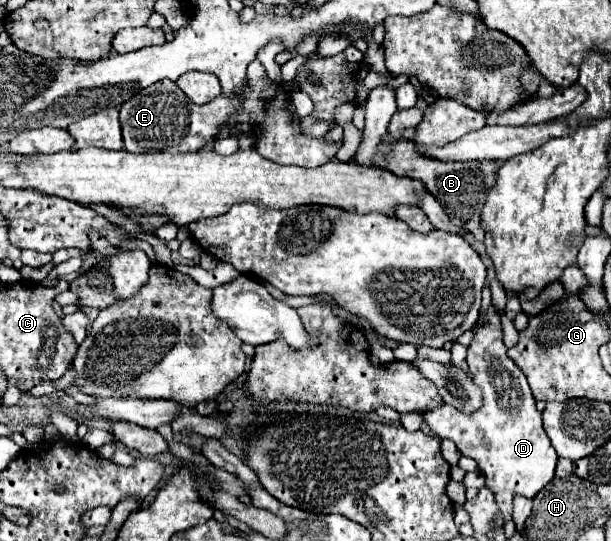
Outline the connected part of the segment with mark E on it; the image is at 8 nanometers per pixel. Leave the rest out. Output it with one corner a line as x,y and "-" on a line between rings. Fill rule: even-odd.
256,60
248,66
246,84
234,94
222,92
208,104
194,104
172,80
160,80
136,96
132,96
120,108
120,124
124,136
124,148
128,152
198,152
228,124
228,118
234,118
240,124
248,124
256,132
256,152
278,164
296,164
304,168
316,168
334,158
342,142
326,142
324,138
310,138
302,132
300,116
290,108
288,90
272,82
262,64

